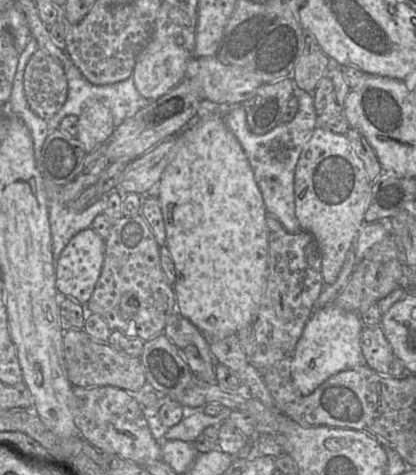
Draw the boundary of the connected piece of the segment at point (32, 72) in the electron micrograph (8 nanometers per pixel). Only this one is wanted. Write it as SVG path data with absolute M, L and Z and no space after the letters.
M37 49L26 65L23 87L29 108L49 121L67 99L68 82L62 61Z

